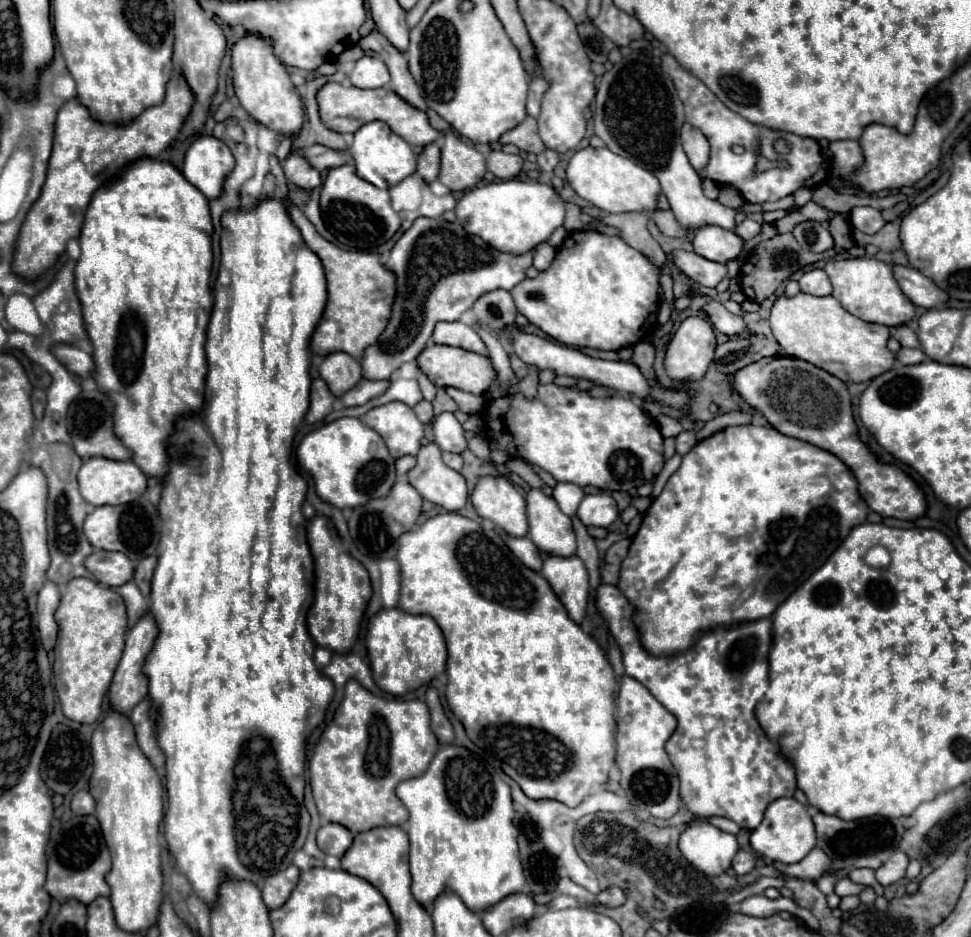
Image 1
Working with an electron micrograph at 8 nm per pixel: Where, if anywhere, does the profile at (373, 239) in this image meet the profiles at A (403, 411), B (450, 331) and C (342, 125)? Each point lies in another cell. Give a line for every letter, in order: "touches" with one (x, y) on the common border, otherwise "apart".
A: apart
B: apart
C: apart

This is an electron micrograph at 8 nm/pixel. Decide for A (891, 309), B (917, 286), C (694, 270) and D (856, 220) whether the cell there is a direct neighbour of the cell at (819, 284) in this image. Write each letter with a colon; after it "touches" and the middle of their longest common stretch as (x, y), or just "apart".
A: touches (830, 282)
B: apart
C: apart
D: apart

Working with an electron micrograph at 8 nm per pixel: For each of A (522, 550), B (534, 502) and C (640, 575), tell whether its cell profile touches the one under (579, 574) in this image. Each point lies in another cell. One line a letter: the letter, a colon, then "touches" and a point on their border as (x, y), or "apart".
A: touches (542, 564)
B: touches (559, 555)
C: apart

